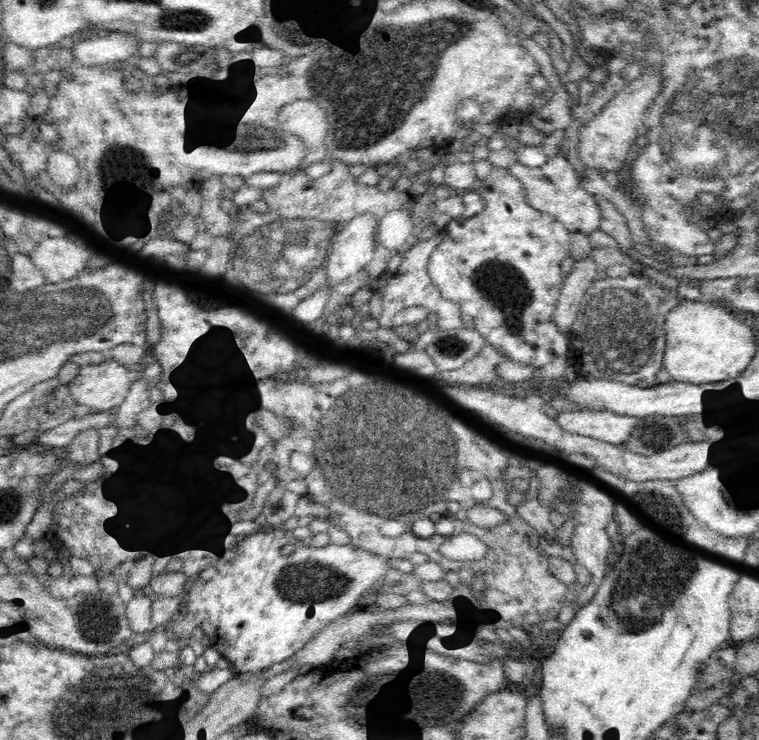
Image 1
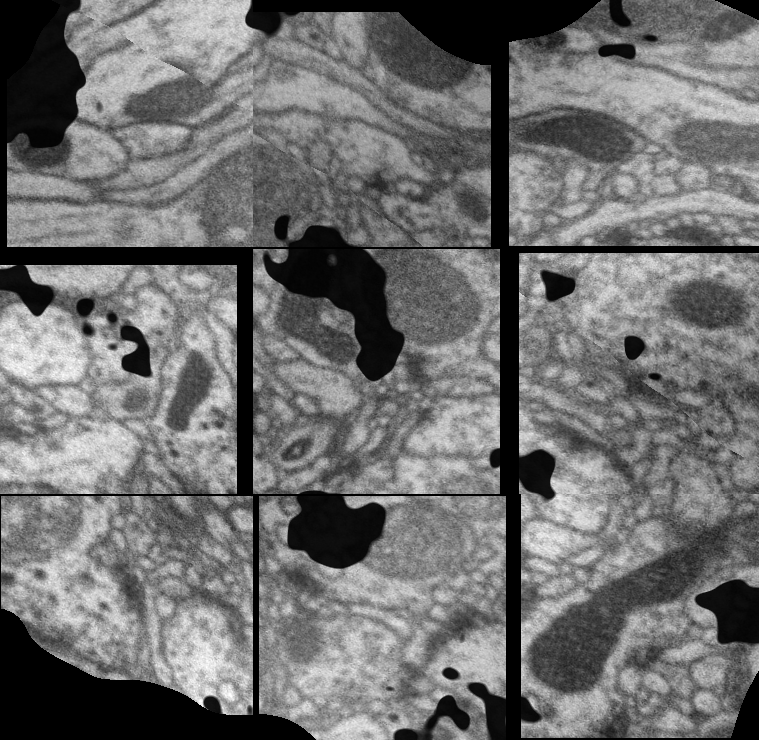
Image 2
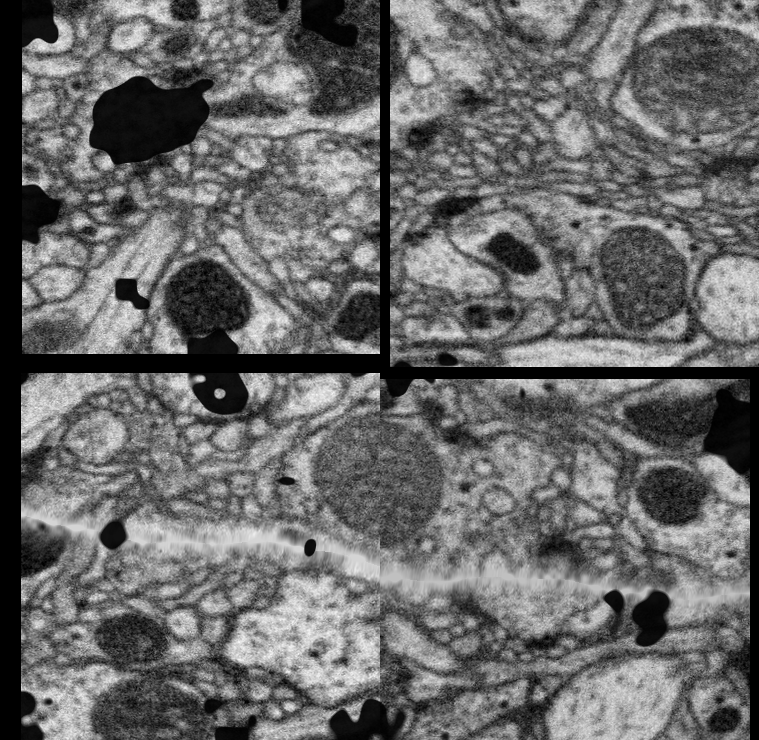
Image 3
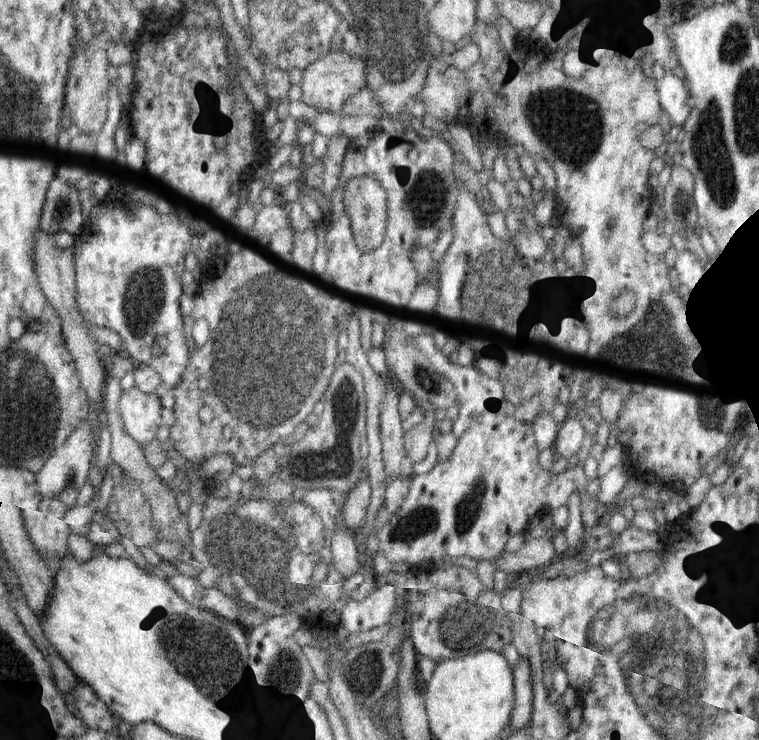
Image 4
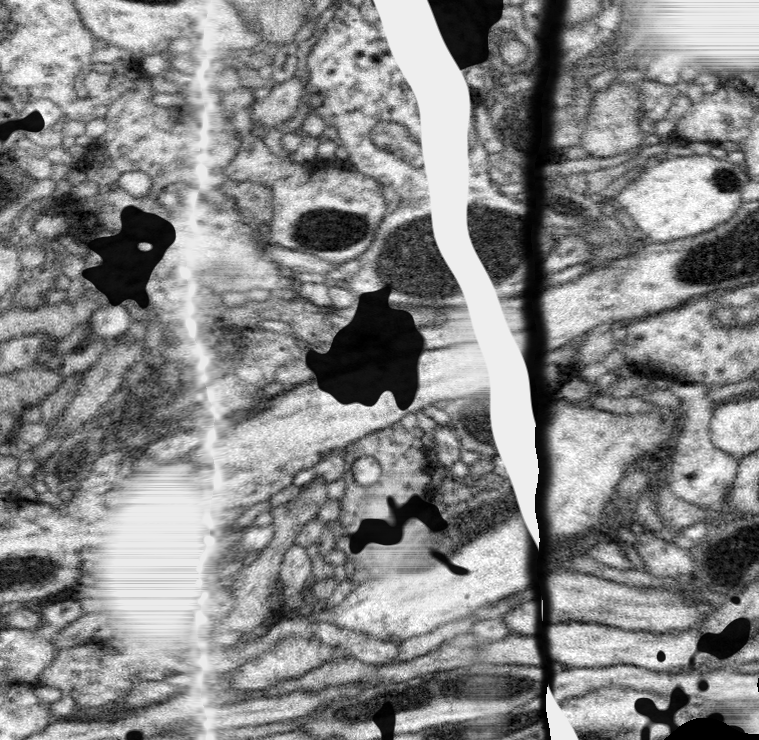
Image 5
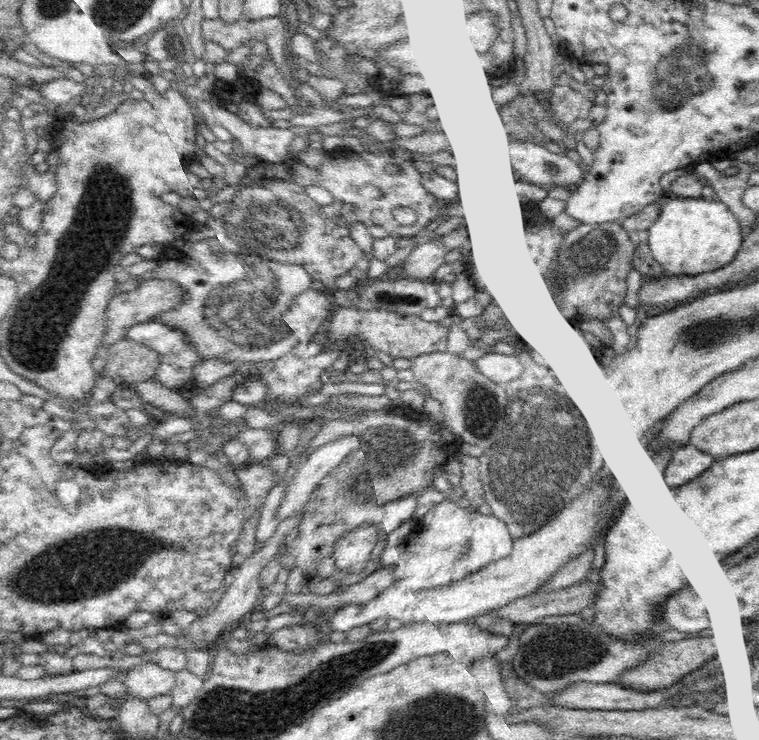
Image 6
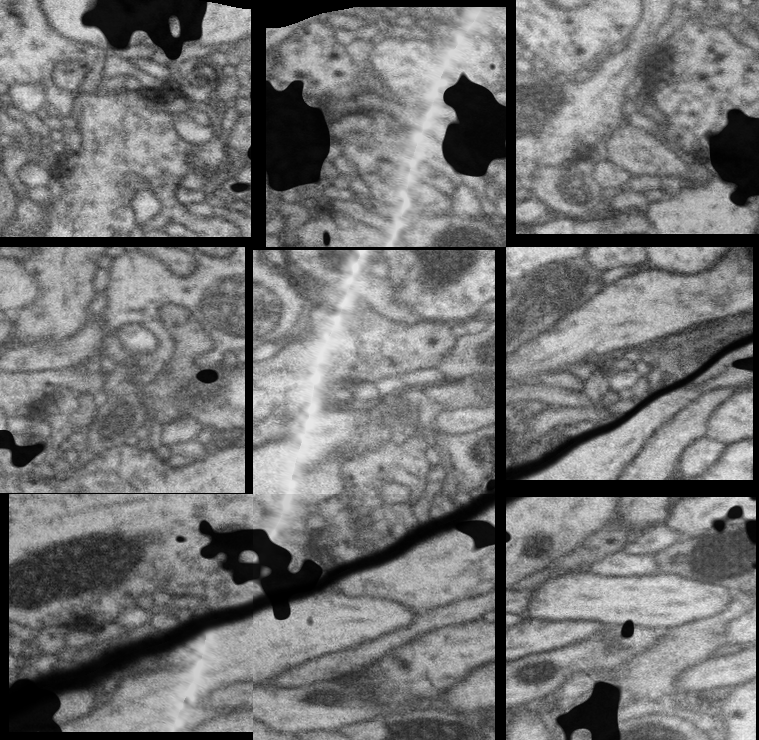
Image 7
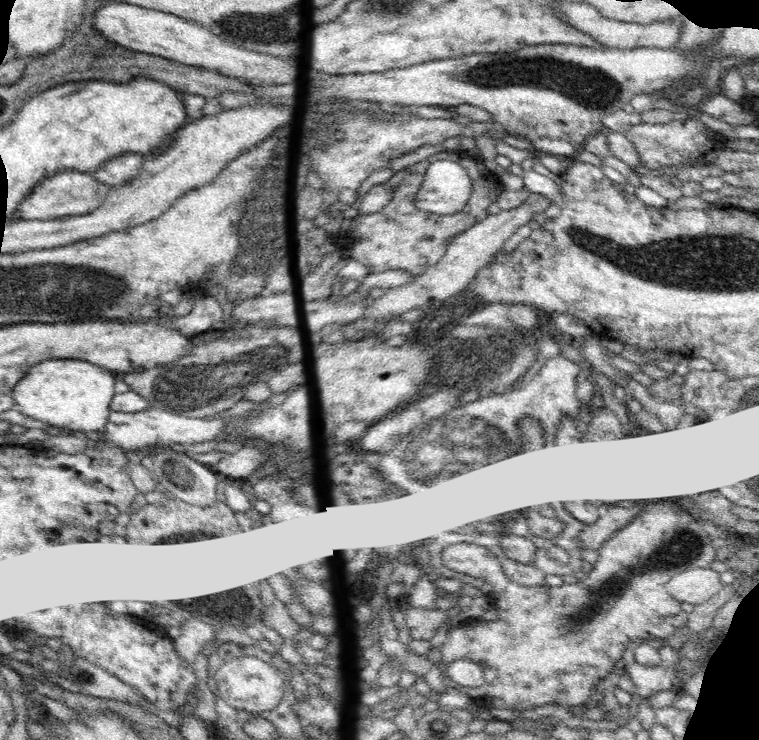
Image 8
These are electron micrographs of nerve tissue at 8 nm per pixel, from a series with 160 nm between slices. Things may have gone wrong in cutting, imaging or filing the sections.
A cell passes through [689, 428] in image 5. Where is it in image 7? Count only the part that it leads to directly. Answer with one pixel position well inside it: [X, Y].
[697, 458]

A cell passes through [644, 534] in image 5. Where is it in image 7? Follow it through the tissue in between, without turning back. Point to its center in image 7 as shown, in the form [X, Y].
[621, 564]

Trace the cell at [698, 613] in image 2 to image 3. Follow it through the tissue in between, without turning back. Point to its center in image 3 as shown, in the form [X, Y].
[54, 283]

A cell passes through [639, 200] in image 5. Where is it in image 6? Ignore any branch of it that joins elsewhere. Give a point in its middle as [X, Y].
[690, 235]

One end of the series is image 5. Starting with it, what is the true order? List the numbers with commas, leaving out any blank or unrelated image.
5, 7, 8, 6, 2, 4, 1, 3

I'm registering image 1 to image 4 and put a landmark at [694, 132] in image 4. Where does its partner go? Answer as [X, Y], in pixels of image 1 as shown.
[125, 38]

